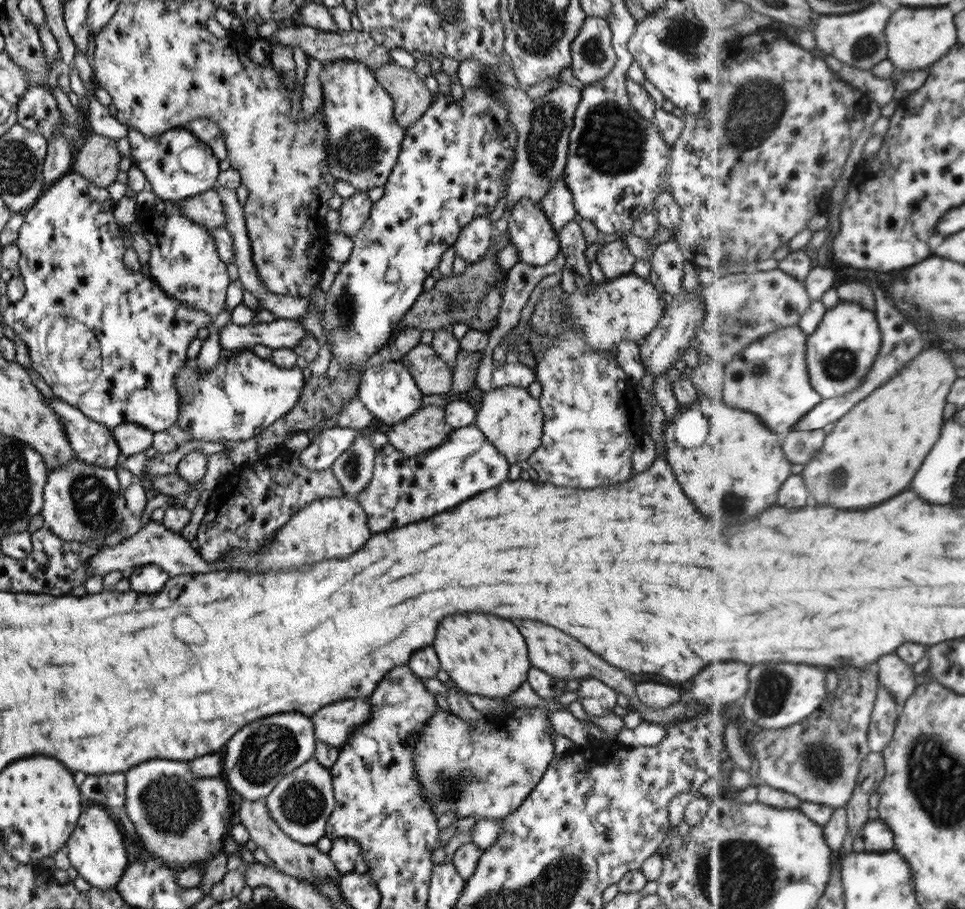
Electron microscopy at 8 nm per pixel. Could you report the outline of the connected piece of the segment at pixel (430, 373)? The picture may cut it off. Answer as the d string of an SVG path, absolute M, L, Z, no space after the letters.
M420 342L400 361L414 377L423 395L441 395L452 390L453 371L430 344Z

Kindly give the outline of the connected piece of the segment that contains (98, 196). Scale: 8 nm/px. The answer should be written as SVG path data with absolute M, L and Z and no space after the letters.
M70 172L64 178L58 180L54 186L47 188L40 198L23 212L24 222L19 228L18 238L15 241L20 247L20 262L18 262L15 272L25 284L25 295L22 300L9 304L3 313L3 319L26 343L32 368L44 378L46 384L50 385L56 398L75 406L88 418L111 430L121 424L130 423L147 428L154 433L165 431L172 424L176 424L179 419L180 393L176 389L175 376L180 369L183 369L184 365L188 365L186 350L190 346L190 342L197 336L197 330L206 328L214 322L215 318L203 310L190 308L179 300L170 298L165 292L162 292L158 283L149 274L140 274L141 271L136 273L127 271L123 261L127 249L124 247L124 240L120 235L119 227L121 225L116 222L113 215L114 204L115 201L110 198L107 189L96 187L90 181L84 179L84 176Z

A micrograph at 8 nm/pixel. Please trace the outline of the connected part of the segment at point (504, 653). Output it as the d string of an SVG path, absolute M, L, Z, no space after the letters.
M454 614L440 622L440 628L436 632L434 640L435 654L439 659L441 669L446 671L449 680L456 682L456 686L464 693L478 694L486 698L505 698L510 696L523 682L527 682L527 676L531 670L530 660L526 654L526 644L518 628L498 616L490 614Z

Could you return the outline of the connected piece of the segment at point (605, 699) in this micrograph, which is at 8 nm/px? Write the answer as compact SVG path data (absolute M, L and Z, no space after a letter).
M597 678L582 679L577 695L583 709L592 716L607 715L617 705L617 692Z

